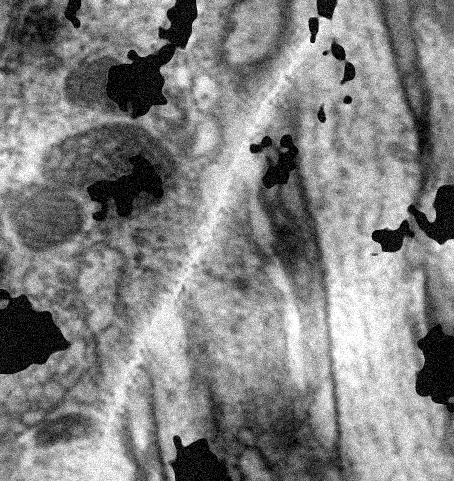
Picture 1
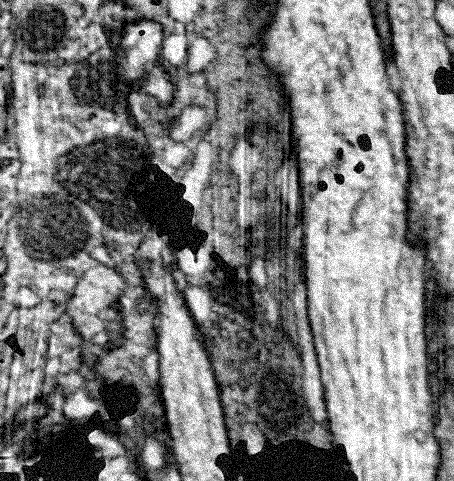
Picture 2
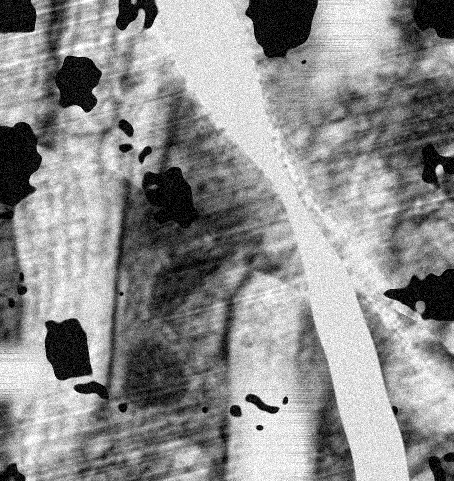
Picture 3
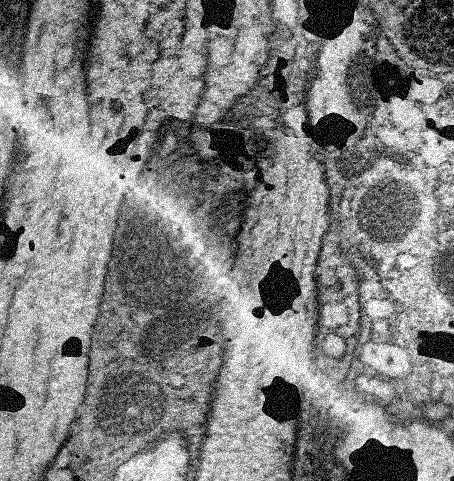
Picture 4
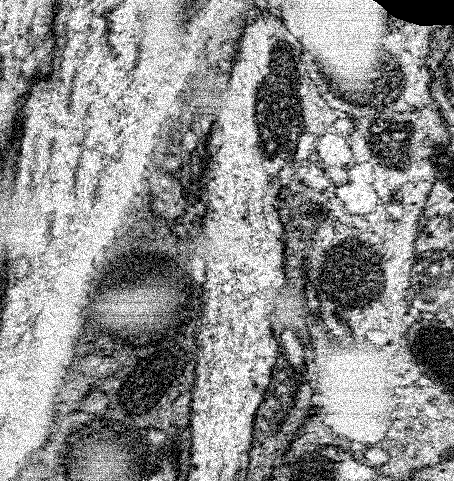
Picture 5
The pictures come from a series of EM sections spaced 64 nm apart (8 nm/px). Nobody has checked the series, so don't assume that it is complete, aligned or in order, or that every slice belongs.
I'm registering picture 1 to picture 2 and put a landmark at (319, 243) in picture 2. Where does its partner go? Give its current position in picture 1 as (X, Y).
(332, 252)

